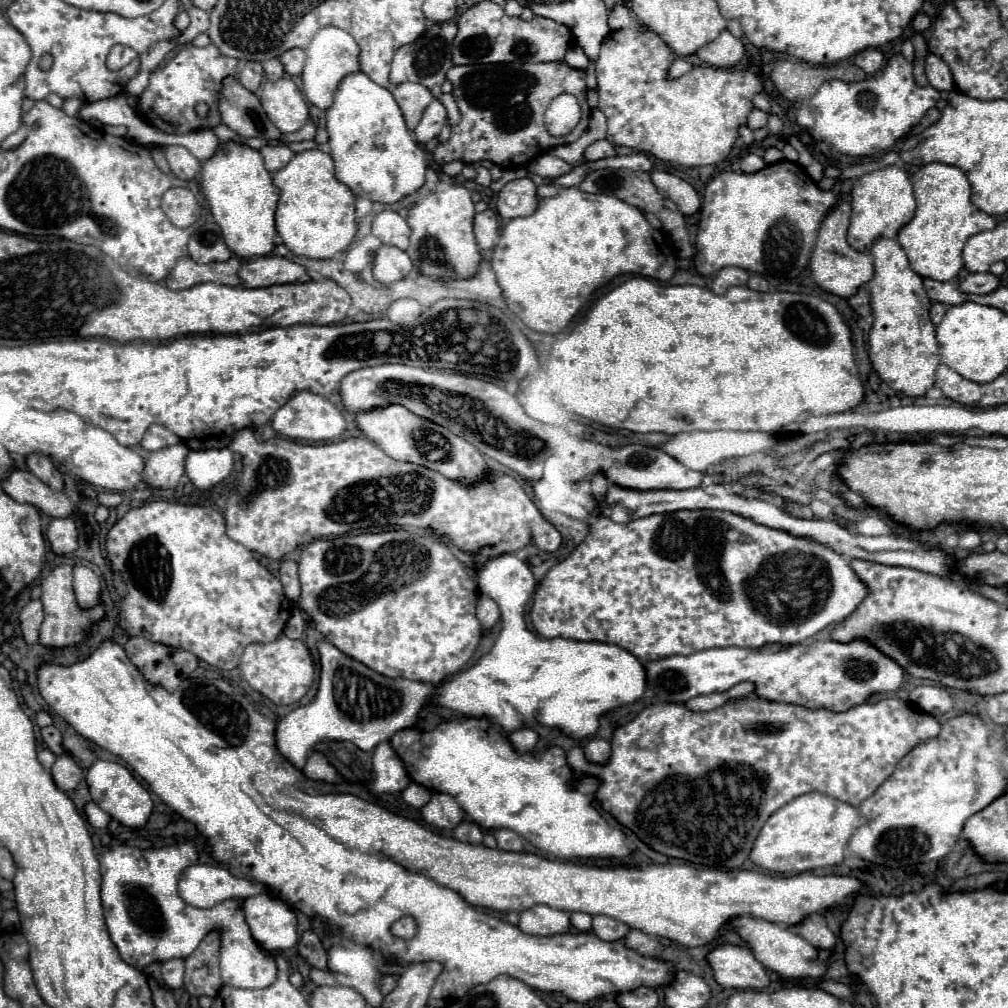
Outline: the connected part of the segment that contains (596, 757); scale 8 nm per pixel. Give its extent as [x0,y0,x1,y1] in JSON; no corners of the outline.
[584,739,610,765]

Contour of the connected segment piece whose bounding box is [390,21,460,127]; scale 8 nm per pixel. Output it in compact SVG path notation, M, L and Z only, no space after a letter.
M446 21L446 23L434 23L432 27L428 27L424 31L422 37L418 37L414 43L410 45L404 45L402 49L396 51L394 59L392 59L392 67L390 67L390 85L400 85L404 81L414 81L414 83L420 83L424 87L428 87L432 91L432 95L436 99L440 99L446 109L448 109L448 123L450 127L456 127L460 123L460 111L456 107L456 103L452 103L452 95L444 95L442 93L442 83L446 81L446 73L448 69L452 67L452 53L450 53L450 47L452 47L452 41L458 33L458 25L456 21Z

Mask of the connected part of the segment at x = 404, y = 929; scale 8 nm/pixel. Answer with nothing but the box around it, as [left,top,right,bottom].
[392,917,416,939]

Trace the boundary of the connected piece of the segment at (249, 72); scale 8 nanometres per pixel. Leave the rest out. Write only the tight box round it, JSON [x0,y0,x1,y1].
[238,61,264,91]

